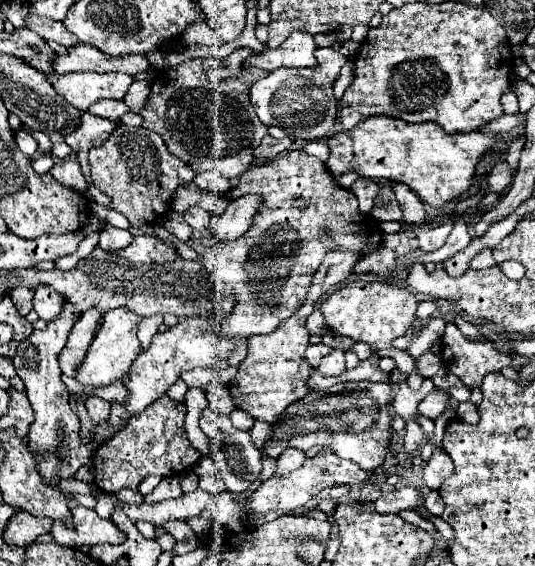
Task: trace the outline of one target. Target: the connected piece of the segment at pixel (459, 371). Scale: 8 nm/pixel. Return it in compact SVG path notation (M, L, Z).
M448 323L441 340L442 365L466 387L478 387L486 373L508 367L512 355L496 349L490 341L474 343L466 339L454 323Z

